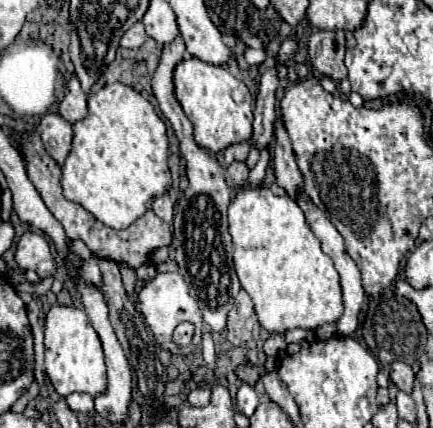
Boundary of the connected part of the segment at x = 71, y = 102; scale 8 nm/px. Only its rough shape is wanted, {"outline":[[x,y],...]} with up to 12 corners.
{"outline":[[72,75],[58,113],[76,123],[88,113],[86,93]]}

